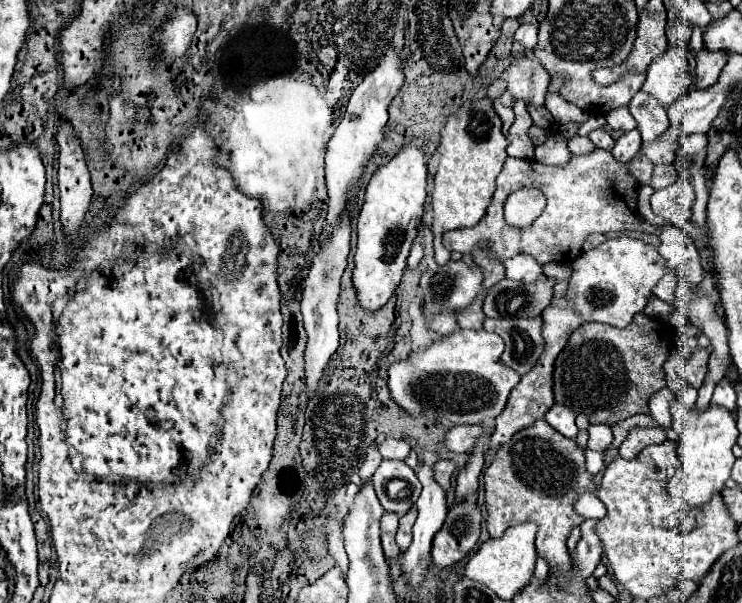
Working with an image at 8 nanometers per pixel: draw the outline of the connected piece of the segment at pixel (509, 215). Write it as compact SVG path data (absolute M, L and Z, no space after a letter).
M519 189L505 203L505 221L513 227L531 225L545 209L545 197L539 189Z

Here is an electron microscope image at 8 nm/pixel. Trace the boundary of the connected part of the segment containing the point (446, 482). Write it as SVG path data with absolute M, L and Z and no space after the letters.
M443 459L443 461L435 463L435 479L439 481L439 485L445 491L451 487L451 477L453 477L455 469L457 469L457 465L453 461L449 461L449 459Z

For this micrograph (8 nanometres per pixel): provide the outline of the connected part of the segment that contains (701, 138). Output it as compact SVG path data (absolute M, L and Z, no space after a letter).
M685 135L681 137L681 151L685 155L699 155L707 147L707 137L705 135Z

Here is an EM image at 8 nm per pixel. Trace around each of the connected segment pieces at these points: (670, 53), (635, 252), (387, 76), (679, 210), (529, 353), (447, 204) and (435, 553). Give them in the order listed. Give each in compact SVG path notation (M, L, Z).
M669 47L659 59L655 59L647 69L647 81L643 91L653 95L661 105L671 105L693 85L693 75L689 71L687 49Z
M631 237L607 239L599 247L591 249L587 253L581 253L571 265L573 265L573 275L569 281L567 297L573 299L579 315L585 321L599 321L599 323L607 323L613 327L627 327L633 321L633 317L639 311L643 311L643 307L647 305L653 283L657 283L665 275L665 261L659 255L659 251L647 243L643 243L639 239L631 239Z
M389 47L389 51L385 53L385 57L381 59L381 63L375 67L375 71L367 73L365 79L355 87L347 109L345 109L345 117L341 119L337 131L333 133L327 149L327 157L325 157L325 181L327 181L327 191L329 191L329 211L327 211L327 229L331 229L339 217L339 213L345 209L345 201L349 191L353 189L355 181L361 177L367 161L373 157L373 153L377 151L377 143L383 137L383 127L387 123L387 107L393 101L393 97L399 93L399 89L403 87L405 75L403 75L403 61L399 57L399 53Z
M677 180L667 189L659 189L651 197L651 209L675 227L683 227L691 221L695 203L695 189L690 180Z
M485 319L485 331L497 333L505 341L505 353L501 359L519 375L529 373L541 357L545 343L541 337L543 319Z
M475 99L469 107L461 107L455 115L447 119L447 125L441 131L439 143L439 165L433 177L433 221L431 231L435 235L435 261L437 265L445 265L449 261L449 251L441 245L441 237L445 231L455 227L473 227L485 215L491 197L495 193L495 179L501 173L507 159L507 137L501 133L501 119L493 111L491 99Z
M475 501L453 505L439 533L433 539L431 561L445 569L461 561L477 543L481 529L481 513Z

